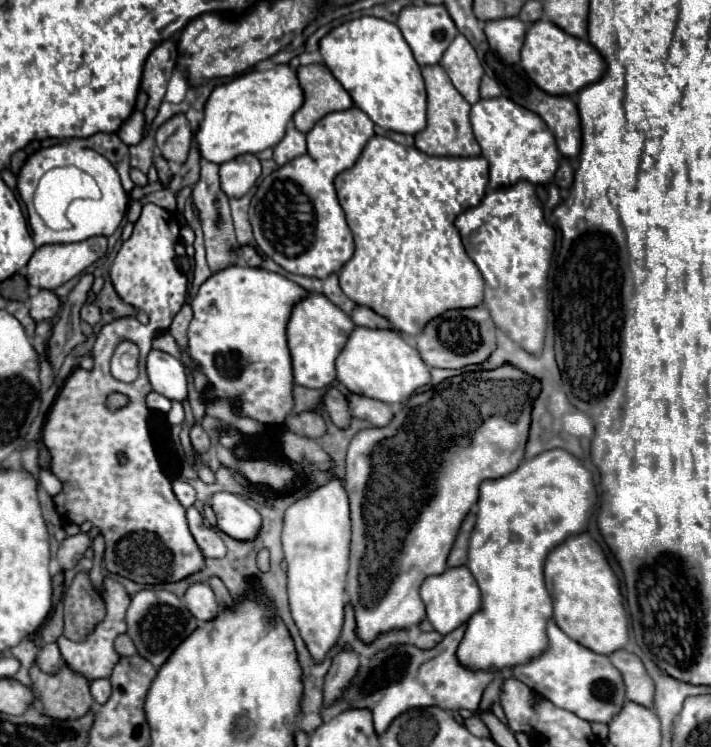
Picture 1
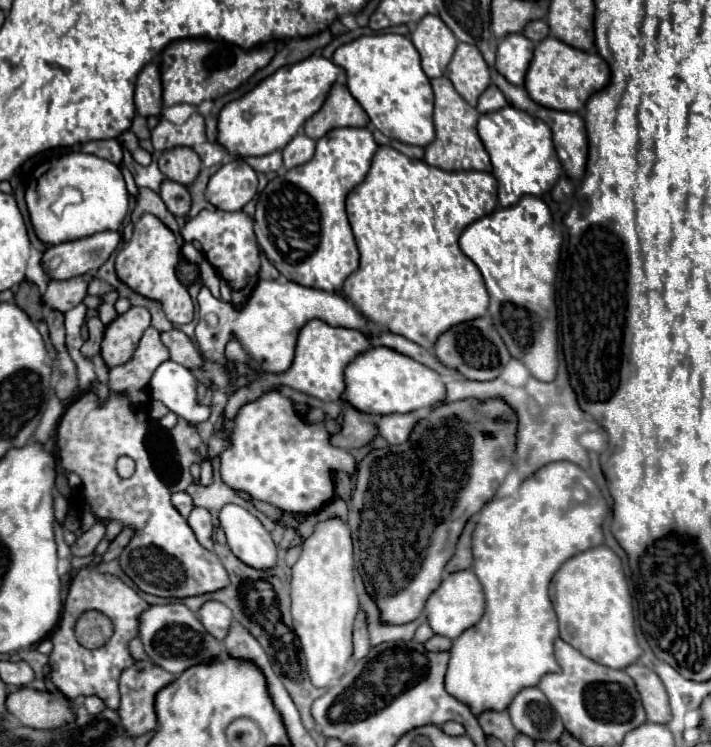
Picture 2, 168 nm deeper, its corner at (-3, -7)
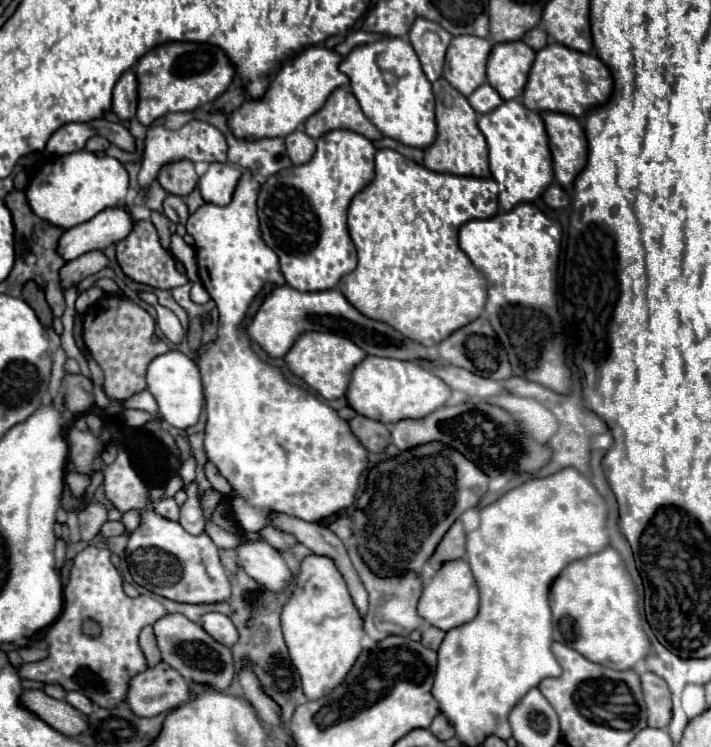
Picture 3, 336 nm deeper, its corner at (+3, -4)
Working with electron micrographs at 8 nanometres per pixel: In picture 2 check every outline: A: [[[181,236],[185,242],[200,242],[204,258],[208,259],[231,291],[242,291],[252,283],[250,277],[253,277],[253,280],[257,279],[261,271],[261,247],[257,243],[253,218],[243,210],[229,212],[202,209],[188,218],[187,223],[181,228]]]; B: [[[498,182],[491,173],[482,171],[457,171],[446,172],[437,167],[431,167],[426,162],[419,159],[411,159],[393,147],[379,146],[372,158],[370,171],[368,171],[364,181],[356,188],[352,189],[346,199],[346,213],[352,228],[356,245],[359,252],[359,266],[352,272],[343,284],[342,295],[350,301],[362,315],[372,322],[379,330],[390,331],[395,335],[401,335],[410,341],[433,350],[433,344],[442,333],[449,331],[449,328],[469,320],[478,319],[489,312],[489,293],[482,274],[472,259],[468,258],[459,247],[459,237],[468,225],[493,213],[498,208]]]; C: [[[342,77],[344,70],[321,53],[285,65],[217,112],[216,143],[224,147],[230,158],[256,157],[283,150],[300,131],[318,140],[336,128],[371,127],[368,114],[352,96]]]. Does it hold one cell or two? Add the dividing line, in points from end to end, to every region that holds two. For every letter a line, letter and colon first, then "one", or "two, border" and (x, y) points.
A: one
B: one
C: two, border (341, 80), (331, 87), (321, 107), (302, 126), (302, 130)

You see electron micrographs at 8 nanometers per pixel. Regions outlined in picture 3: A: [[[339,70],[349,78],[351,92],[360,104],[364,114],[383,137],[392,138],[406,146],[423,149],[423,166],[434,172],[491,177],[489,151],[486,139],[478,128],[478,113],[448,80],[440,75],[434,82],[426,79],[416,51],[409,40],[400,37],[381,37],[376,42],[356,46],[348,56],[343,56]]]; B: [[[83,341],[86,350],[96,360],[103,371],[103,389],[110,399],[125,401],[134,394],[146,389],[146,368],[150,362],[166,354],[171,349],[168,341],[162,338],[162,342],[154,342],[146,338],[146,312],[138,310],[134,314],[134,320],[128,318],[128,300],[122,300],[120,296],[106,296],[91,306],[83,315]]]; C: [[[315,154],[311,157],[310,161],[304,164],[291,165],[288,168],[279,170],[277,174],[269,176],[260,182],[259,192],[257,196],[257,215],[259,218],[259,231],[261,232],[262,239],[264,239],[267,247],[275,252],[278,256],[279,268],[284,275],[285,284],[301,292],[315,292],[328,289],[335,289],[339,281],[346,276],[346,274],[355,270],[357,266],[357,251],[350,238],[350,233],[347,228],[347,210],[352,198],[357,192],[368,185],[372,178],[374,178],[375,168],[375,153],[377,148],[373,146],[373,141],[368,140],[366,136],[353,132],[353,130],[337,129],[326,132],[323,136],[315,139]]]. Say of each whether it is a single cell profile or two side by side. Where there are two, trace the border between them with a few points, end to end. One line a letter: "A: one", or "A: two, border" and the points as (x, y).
A: two, border (431, 82), (431, 90), (434, 96), (436, 132), (433, 140), (423, 149)
B: one
C: one

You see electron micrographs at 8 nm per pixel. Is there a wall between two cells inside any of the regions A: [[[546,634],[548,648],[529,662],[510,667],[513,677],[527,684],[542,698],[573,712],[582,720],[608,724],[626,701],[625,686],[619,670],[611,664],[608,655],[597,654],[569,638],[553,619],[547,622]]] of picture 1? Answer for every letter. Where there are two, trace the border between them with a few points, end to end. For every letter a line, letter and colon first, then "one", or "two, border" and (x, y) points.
A: one

